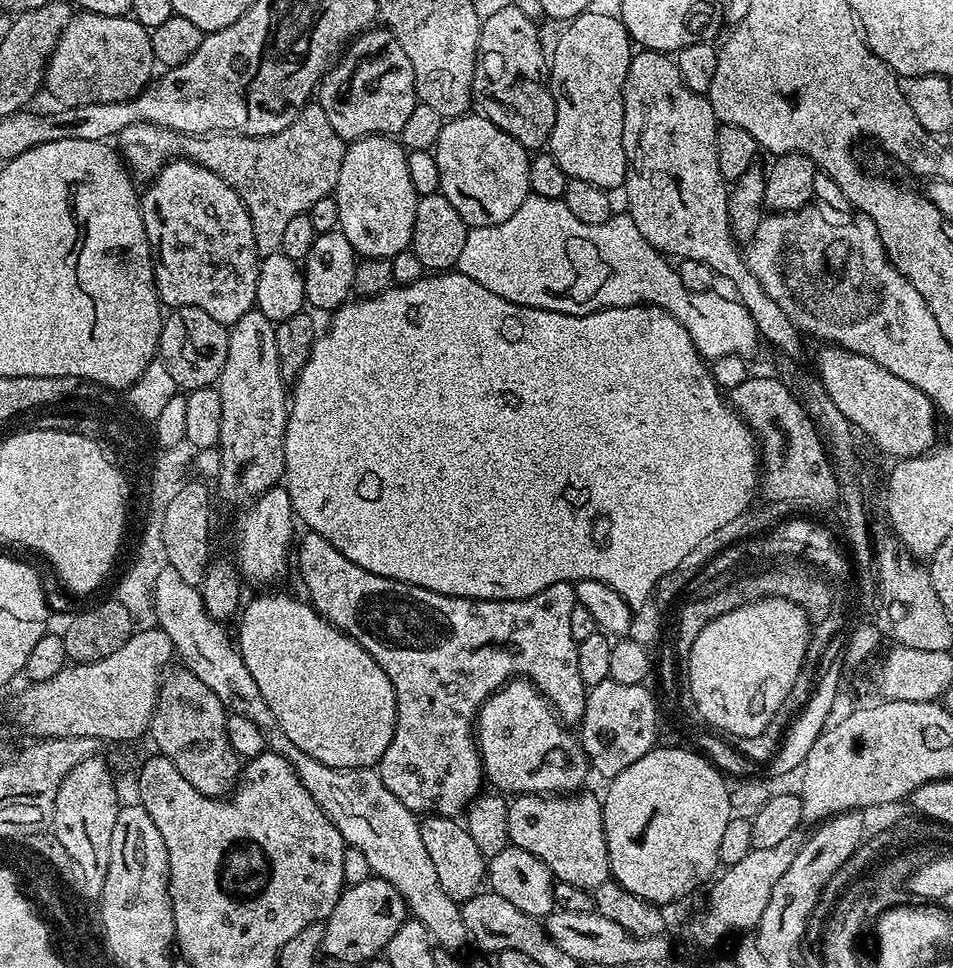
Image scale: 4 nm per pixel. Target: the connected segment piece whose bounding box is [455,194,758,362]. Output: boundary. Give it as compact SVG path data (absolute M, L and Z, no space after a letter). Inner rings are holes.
M529 195L506 218L506 222L498 222L494 226L469 228L466 246L462 246L455 271L466 274L466 278L474 278L478 286L498 294L498 298L506 298L506 302L514 302L531 308L541 308L551 312L561 312L567 316L585 316L607 308L625 308L635 304L655 304L666 310L690 334L694 346L700 351L705 361L711 362L726 354L738 354L751 357L756 348L758 335L751 318L745 314L739 316L722 316L722 296L718 290L695 292L682 286L679 271L670 265L669 257L659 252L654 246L642 238L628 214L613 214L601 225L590 225L579 221L564 204L563 199L551 200L541 196Z

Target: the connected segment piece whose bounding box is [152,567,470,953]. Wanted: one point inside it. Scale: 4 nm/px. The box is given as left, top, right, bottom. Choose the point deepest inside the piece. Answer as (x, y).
(369, 818)

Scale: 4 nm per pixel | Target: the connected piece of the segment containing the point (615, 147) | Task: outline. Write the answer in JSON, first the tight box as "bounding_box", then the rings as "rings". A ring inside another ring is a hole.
{"bounding_box":[546,10,634,190],"rings":[[[589,10],[580,16],[575,16],[572,20],[567,21],[564,33],[556,40],[556,49],[550,52],[550,87],[552,97],[556,99],[556,121],[551,138],[546,145],[547,151],[552,153],[553,158],[562,166],[562,170],[571,179],[581,179],[582,182],[592,183],[596,187],[605,190],[619,189],[626,178],[628,163],[626,162],[626,150],[622,146],[622,118],[624,117],[624,83],[626,74],[630,70],[630,62],[634,55],[634,45],[632,39],[628,37],[626,26],[620,21],[619,15],[608,12],[595,12]]]}

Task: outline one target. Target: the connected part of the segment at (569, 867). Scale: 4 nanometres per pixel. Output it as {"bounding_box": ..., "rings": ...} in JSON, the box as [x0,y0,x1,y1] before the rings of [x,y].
{"bounding_box":[508,790,612,890],"rings":[[[580,790],[575,794],[517,795],[508,805],[508,842],[511,847],[530,850],[534,858],[546,862],[553,877],[562,884],[595,890],[612,874],[604,829],[604,805],[599,795],[591,796],[588,790]]]}

